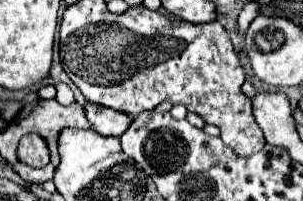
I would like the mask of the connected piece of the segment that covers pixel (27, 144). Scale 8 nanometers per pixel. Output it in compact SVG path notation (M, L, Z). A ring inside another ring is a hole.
M26 135L18 145L18 159L32 167L44 167L50 161L48 145L40 135Z

